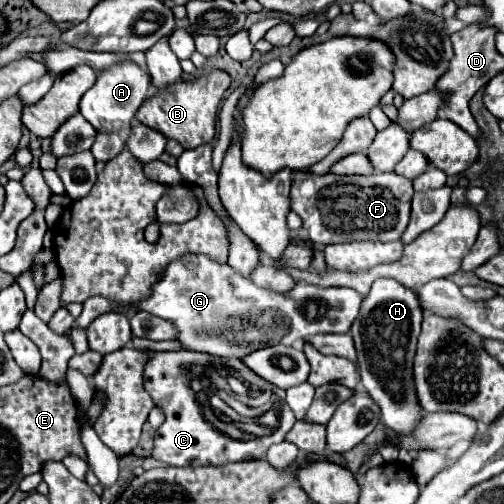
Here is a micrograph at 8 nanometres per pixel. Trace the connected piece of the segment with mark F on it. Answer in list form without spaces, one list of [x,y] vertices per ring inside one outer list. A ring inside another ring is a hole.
[[[296,170],[290,188],[290,206],[302,218],[302,230],[318,246],[328,246],[336,242],[392,242],[400,240],[410,218],[412,200],[412,180],[398,176],[394,172],[370,174],[370,176],[338,176],[338,174],[310,174],[306,170]],[[304,178],[314,180],[316,192],[310,198],[298,196],[298,186]]]

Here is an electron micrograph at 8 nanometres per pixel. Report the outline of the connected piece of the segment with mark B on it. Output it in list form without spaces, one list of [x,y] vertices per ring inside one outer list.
[[[212,70],[194,82],[178,82],[172,86],[172,90],[168,90],[168,94],[164,94],[164,98],[152,98],[152,102],[144,102],[136,112],[136,118],[166,138],[180,142],[186,150],[198,148],[208,144],[216,134],[216,112],[228,86],[230,76],[222,70]]]

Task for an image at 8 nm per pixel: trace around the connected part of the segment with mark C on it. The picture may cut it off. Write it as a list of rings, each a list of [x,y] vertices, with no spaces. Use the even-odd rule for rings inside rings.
[[[148,350],[148,360],[144,364],[144,390],[152,396],[154,406],[158,406],[166,416],[166,422],[156,430],[156,436],[154,436],[154,448],[150,452],[154,460],[160,460],[168,466],[190,466],[190,468],[224,466],[230,462],[264,458],[272,444],[278,444],[284,440],[286,432],[296,422],[296,416],[292,414],[292,410],[288,410],[288,404],[284,402],[284,390],[270,384],[270,390],[280,400],[278,428],[270,436],[262,436],[260,440],[234,440],[228,434],[214,428],[214,424],[208,422],[202,414],[202,408],[196,402],[196,394],[192,392],[192,366],[196,364],[198,366],[214,364],[214,366],[230,366],[234,370],[250,370],[242,364],[242,360],[236,360],[236,358],[220,358],[220,356],[194,352],[194,350],[178,350],[178,352]]]

